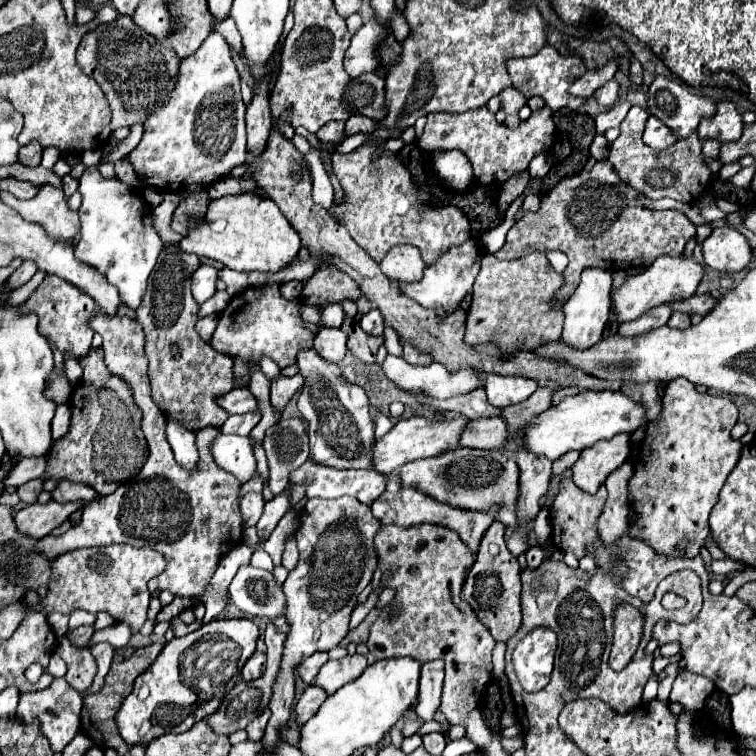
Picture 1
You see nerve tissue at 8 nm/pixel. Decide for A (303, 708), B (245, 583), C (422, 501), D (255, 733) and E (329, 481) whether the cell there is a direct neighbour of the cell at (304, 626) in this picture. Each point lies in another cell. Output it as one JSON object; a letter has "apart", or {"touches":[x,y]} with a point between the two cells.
{"A":{"touches":[293,706]},"B":{"touches":[285,600]},"C":{"touches":[374,515]},"D":{"touches":[267,722]},"E":{"touches":[340,497]}}

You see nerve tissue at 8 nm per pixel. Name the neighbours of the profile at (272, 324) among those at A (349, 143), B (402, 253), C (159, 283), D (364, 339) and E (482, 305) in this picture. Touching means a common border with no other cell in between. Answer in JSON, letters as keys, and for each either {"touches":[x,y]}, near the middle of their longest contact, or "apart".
{"A":"apart","B":"apart","C":{"touches":[232,361]},"D":"apart","E":"apart"}

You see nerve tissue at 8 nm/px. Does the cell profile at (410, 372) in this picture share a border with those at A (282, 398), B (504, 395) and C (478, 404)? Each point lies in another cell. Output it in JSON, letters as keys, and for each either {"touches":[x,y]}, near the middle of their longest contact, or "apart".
{"A":"apart","B":{"touches":[481,377]},"C":{"touches":[450,397]}}

